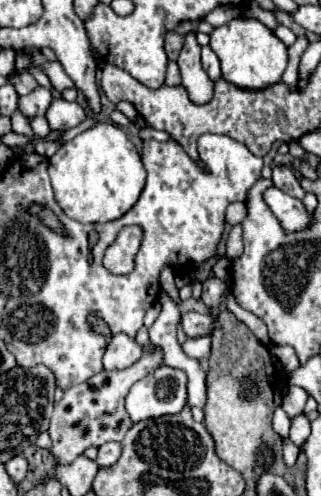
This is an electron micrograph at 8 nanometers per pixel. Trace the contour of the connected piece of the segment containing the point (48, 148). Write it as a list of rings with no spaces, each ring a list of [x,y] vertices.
[[[37,142],[35,146],[35,151],[40,155],[46,156],[47,158],[52,157],[60,148],[61,144],[58,142]]]

